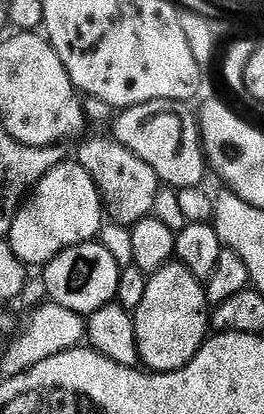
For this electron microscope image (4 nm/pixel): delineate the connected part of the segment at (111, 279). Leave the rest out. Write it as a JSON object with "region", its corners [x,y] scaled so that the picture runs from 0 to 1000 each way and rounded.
{"region":[[[371,582],[280,592],[220,611],[186,635],[163,638],[159,655],[159,671],[182,700],[178,720],[303,763],[341,763],[409,732],[439,729],[455,643],[447,630],[432,630],[432,618]]]}

